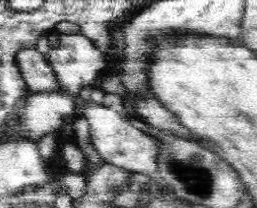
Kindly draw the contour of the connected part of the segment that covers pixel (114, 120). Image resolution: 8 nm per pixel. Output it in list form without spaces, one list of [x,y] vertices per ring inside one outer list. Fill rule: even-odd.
[[[79,103],[80,115],[85,116],[90,124],[90,135],[94,147],[102,159],[109,163],[122,167],[132,173],[143,173],[143,175],[155,175],[155,142],[147,135],[133,128],[132,116],[119,114],[106,106],[95,103]]]

